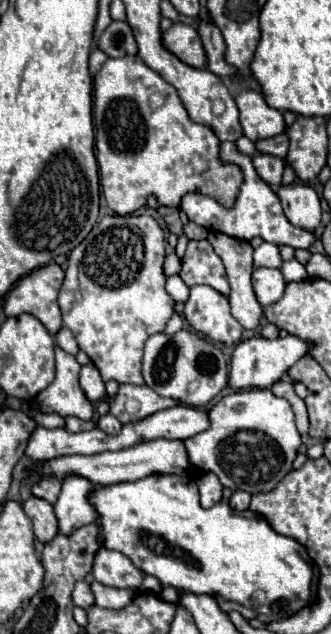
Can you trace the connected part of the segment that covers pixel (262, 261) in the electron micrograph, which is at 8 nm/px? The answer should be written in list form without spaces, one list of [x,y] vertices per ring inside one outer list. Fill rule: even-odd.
[[[263,242],[263,244],[255,250],[253,258],[255,258],[255,268],[259,268],[259,266],[281,268],[281,264],[283,264],[279,246],[277,246],[277,244],[269,244],[269,242]]]

